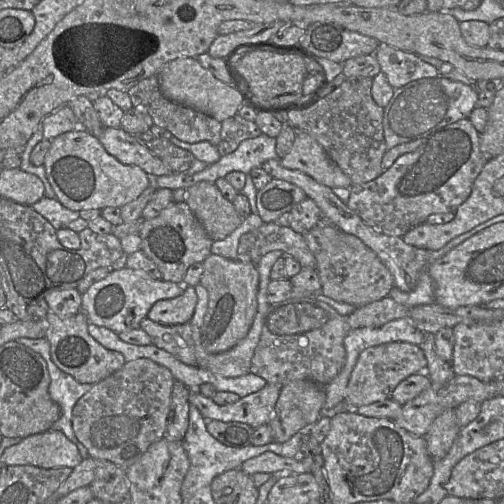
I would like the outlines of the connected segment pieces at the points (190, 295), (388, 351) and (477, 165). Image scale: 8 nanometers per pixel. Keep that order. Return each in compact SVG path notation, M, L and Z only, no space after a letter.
M184 286L181 295L155 302L147 317L154 322L167 325L191 322L198 297L193 286Z
M392 342L365 349L351 372L345 392L346 403L353 407L391 399L397 385L410 375L426 371L427 359L420 346L407 342Z
M468 118L461 119L432 133L414 151L399 156L377 178L352 184L346 204L370 227L389 236L402 237L413 227L426 222L431 214L455 213L469 197L473 183L487 161L480 150L480 133Z

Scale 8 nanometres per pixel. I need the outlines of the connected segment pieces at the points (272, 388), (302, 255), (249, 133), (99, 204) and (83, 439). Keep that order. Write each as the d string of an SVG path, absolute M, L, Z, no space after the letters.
M268 383L261 390L241 397L232 404L218 405L199 391L190 390L189 403L195 405L206 419L241 422L254 429L269 425L282 386Z
M277 222L264 223L260 227L243 234L238 244L238 253L250 256L251 262L256 264L266 253L281 250L284 255L295 258L304 268L316 268L316 260L310 251L304 236L295 232L290 226L281 226Z
M238 113L221 122L221 137L217 149L221 156L237 149L246 139L258 137L262 134L255 121L248 121Z
M85 129L65 132L51 140L43 165L56 199L67 209L78 212L121 208L135 200L153 181L141 168L119 162Z
M148 358L126 362L121 369L92 385L75 404L72 428L77 439L95 460L106 460L123 469L135 463L155 441L164 438L175 379L171 371Z

